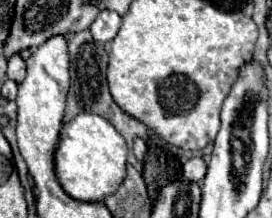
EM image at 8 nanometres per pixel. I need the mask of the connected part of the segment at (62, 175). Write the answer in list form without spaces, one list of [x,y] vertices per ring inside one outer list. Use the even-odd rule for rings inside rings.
[[[80,113],[62,127],[56,149],[56,177],[62,189],[78,201],[104,201],[114,195],[126,179],[128,145],[124,137],[100,115]]]

